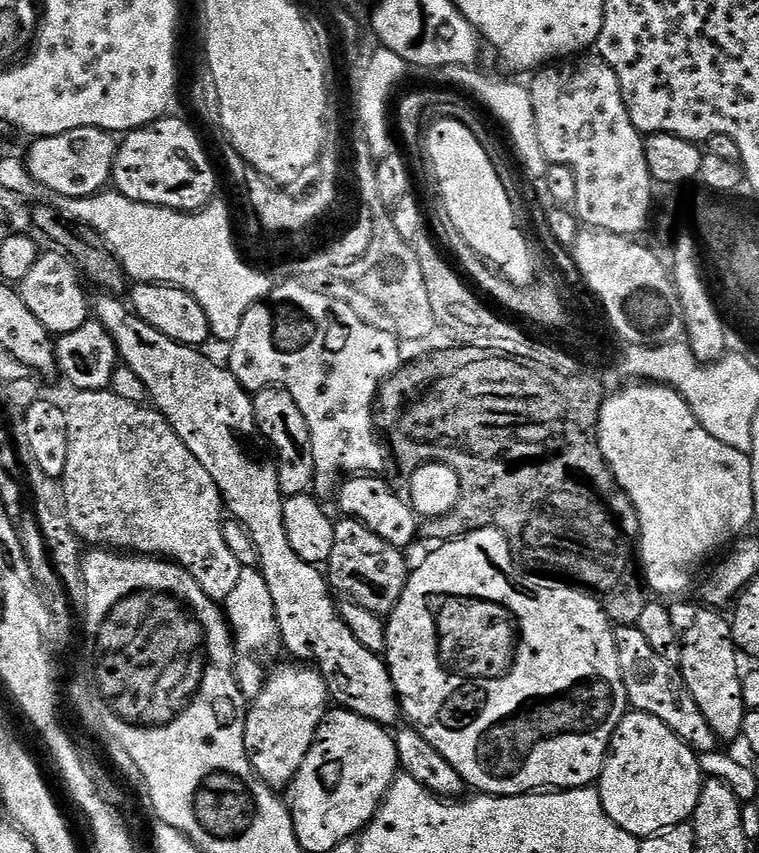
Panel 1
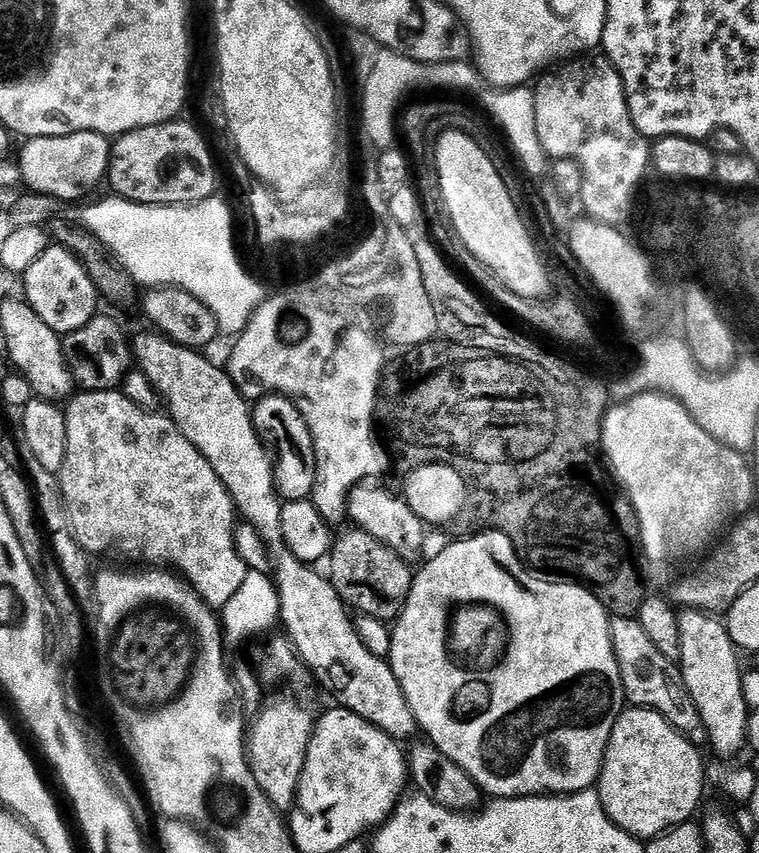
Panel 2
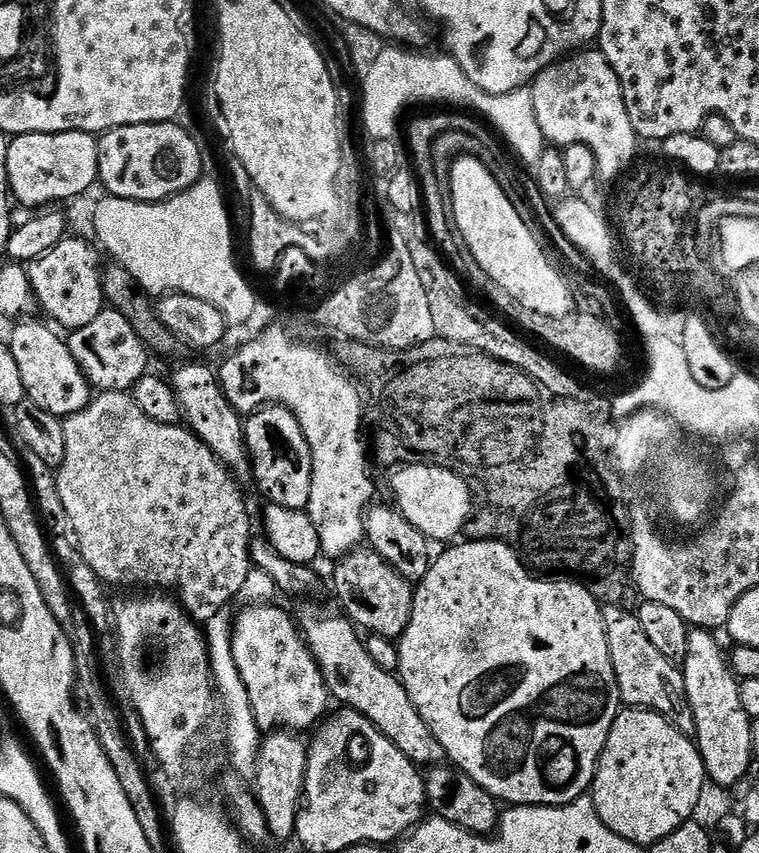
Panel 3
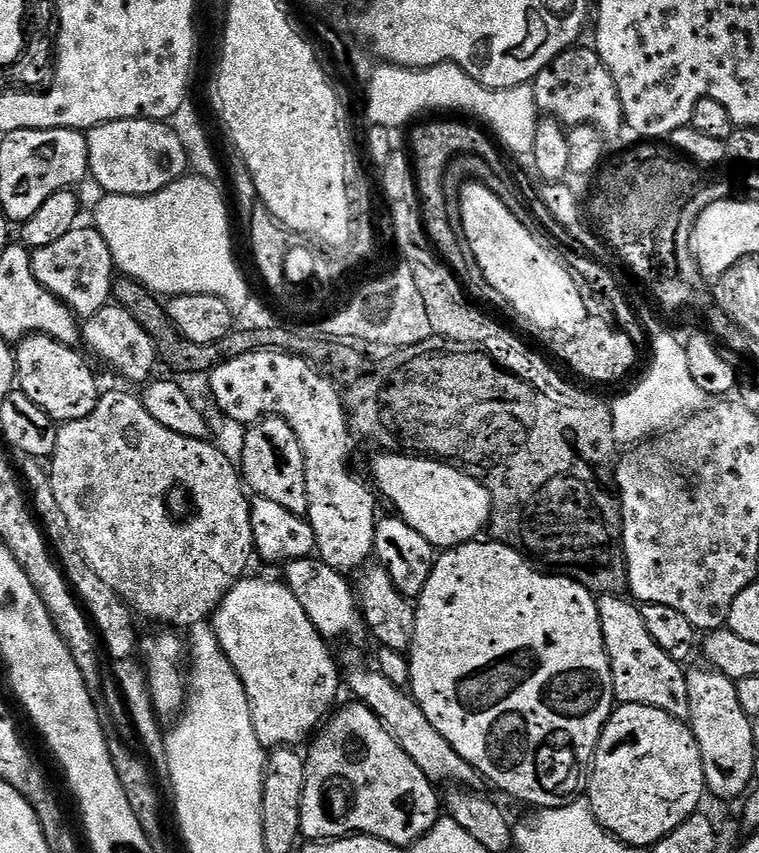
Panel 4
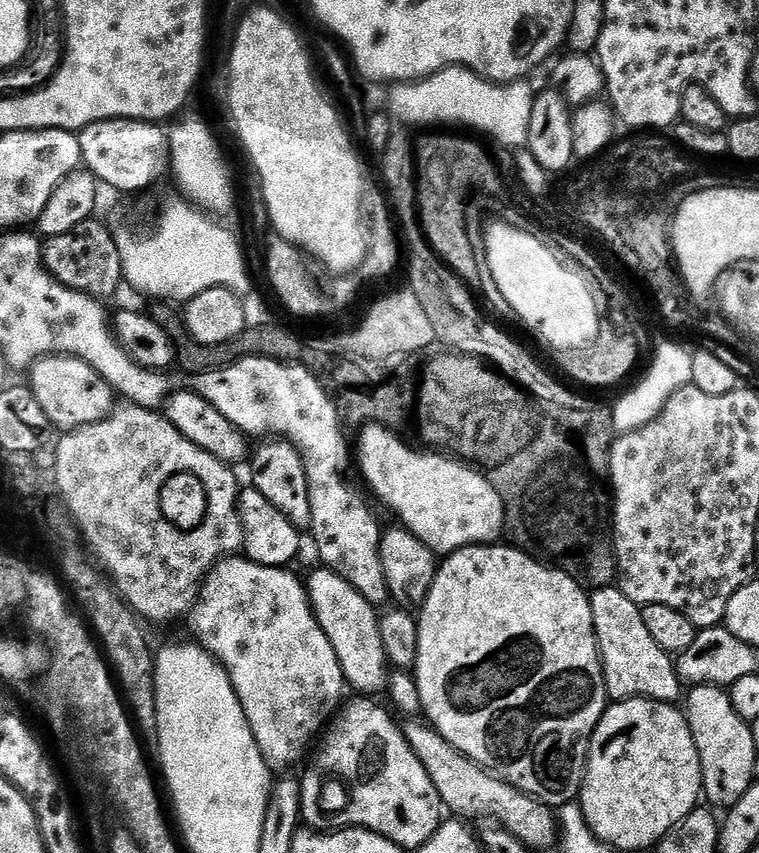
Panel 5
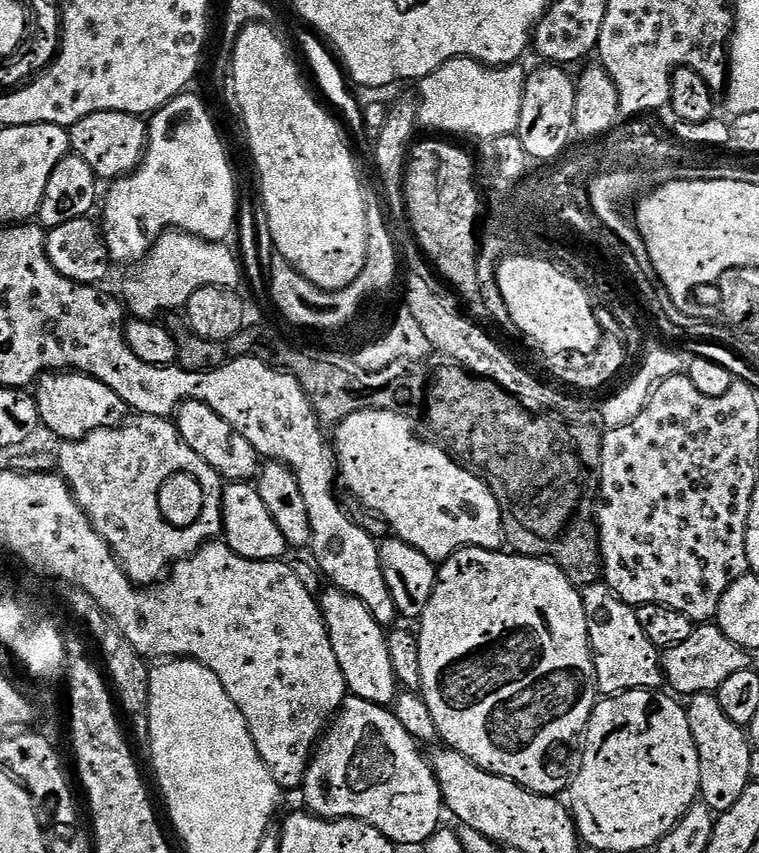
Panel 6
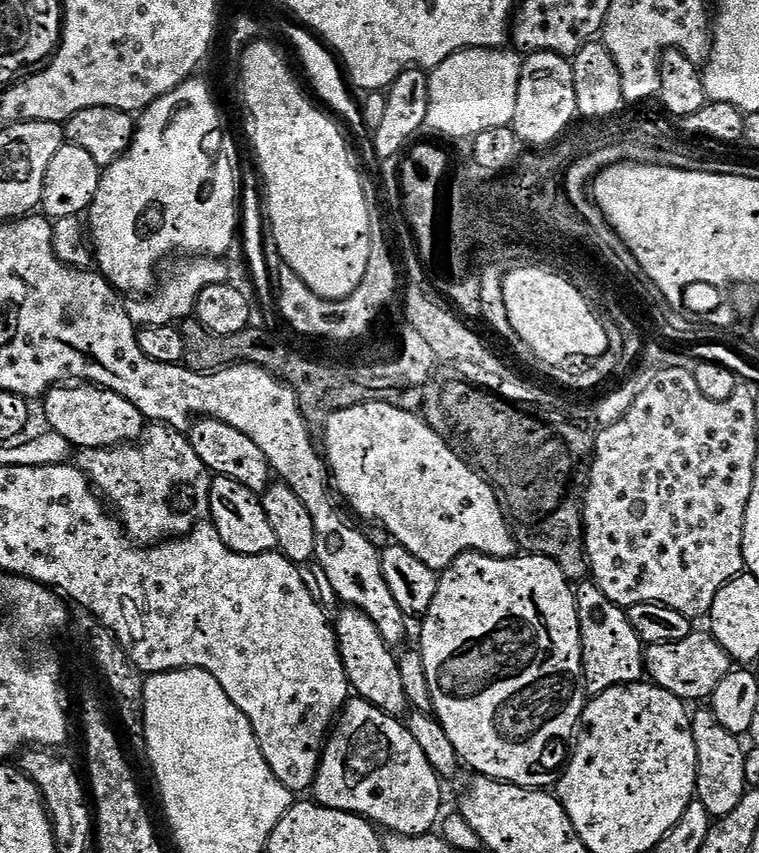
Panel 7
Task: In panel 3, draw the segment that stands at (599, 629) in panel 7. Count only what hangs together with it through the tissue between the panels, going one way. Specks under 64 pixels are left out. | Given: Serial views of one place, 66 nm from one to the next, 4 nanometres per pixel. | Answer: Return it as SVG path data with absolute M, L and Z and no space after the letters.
M605 604L604 625L606 642L610 646L610 658L618 682L621 705L629 708L646 708L672 722L684 736L695 737L696 723L686 698L686 682L681 665L670 662L646 638L642 622L638 622L635 611L624 604Z

